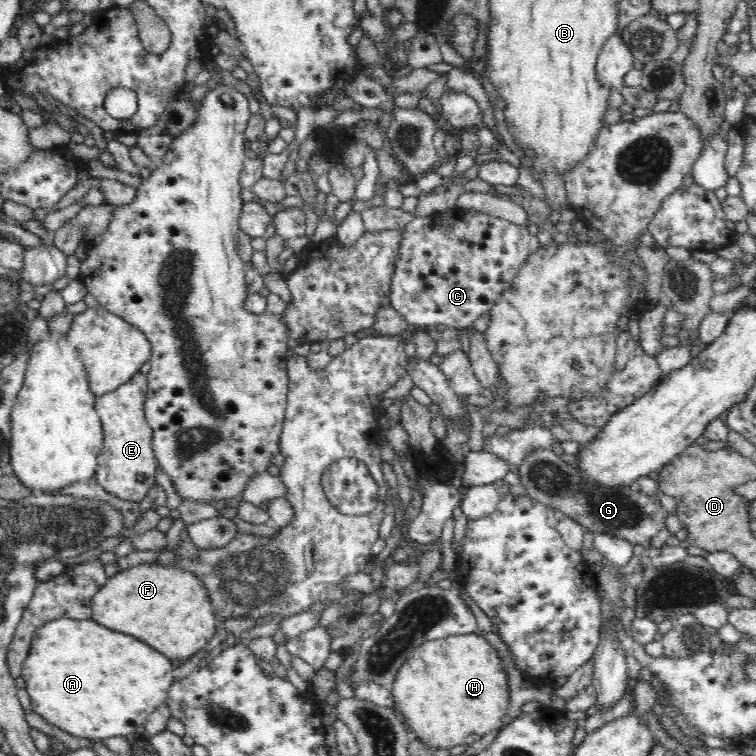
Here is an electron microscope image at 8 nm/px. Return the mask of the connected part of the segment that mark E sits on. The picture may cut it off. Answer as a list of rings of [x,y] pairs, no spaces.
[[[134,374],[116,390],[97,397],[95,409],[104,429],[104,443],[97,456],[96,479],[108,493],[126,501],[140,502],[151,486],[159,466],[153,452],[153,430],[145,417],[147,375]]]

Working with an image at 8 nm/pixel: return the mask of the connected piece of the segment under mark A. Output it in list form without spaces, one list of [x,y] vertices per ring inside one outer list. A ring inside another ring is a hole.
[[[57,618],[33,632],[31,648],[24,663],[22,677],[30,695],[33,711],[46,722],[82,738],[110,738],[134,733],[136,726],[144,726],[148,716],[167,702],[174,683],[174,666],[164,654],[147,646],[129,634],[110,630],[93,618],[72,620]]]

